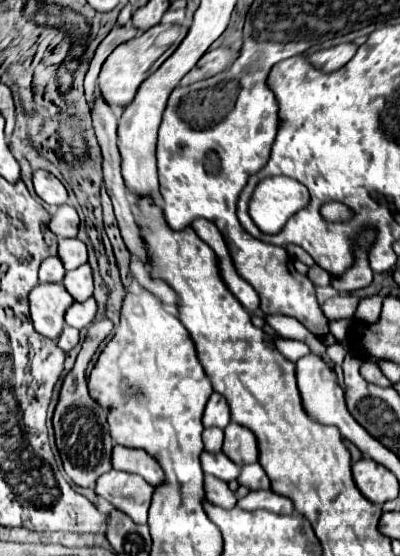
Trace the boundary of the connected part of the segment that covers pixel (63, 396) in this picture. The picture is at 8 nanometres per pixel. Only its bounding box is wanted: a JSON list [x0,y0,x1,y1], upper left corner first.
[52,320,114,488]

